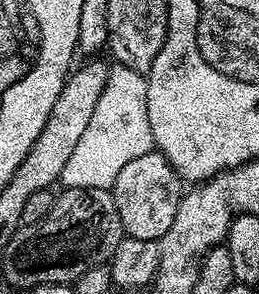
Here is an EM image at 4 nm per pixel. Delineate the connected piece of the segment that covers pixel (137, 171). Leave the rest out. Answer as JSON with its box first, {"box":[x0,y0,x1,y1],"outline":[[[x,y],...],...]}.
{"box":[109,151,185,241],"outline":[[[152,151],[131,160],[121,175],[117,175],[109,192],[115,201],[117,215],[121,215],[124,234],[133,239],[158,241],[165,231],[169,231],[177,216],[179,200],[183,198],[185,189],[169,159],[165,159],[163,153]]]}

